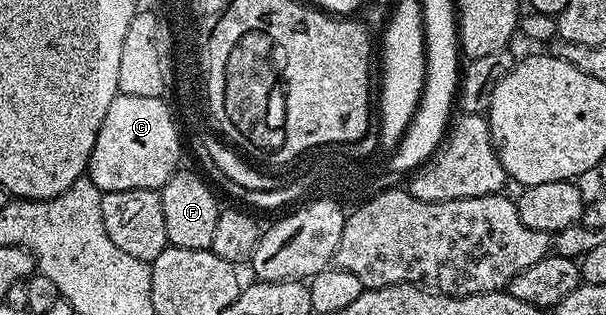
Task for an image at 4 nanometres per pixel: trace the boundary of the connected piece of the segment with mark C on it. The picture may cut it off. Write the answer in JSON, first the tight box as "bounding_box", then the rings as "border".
{"bounding_box":[88,94,182,192],"border":[[[119,94],[104,113],[104,125],[96,133],[88,178],[102,192],[124,189],[158,191],[179,170],[178,158],[182,155],[180,127],[175,112],[165,98],[132,97]]]}

